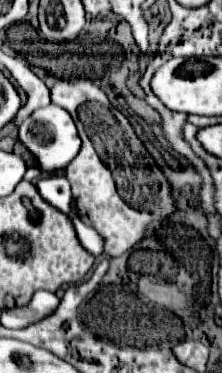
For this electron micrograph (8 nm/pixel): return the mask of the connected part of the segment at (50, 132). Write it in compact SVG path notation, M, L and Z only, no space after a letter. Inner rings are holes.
M55 104L37 108L21 122L17 134L27 146L77 146L77 152L81 148L81 140L69 112ZM53 140L57 140L57 144L53 144Z

